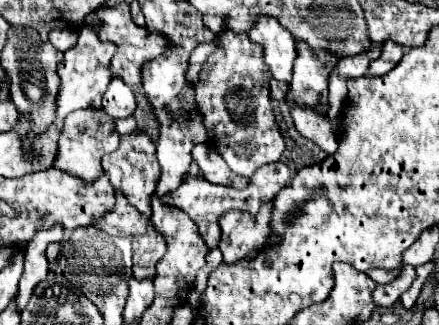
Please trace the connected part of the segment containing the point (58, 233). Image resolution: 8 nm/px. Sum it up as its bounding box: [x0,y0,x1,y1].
[16,223,64,309]

